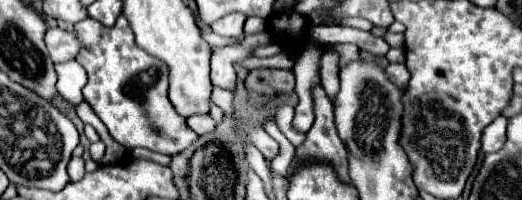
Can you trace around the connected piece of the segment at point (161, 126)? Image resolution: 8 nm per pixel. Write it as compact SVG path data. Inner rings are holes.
M119 17L113 27L105 27L95 19L83 19L75 25L75 31L83 43L83 47L77 55L77 61L85 67L87 75L89 75L89 81L83 87L83 99L93 107L97 117L105 123L111 137L117 137L117 141L125 149L145 147L145 149L165 153L165 155L179 155L199 139L199 135L195 135L195 131L191 131L191 127L187 127L185 119L181 115L177 115L177 111L173 111L173 105L167 97L169 83L167 83L165 63L159 63L159 59L147 55L135 43L135 35L133 35L127 19Z

